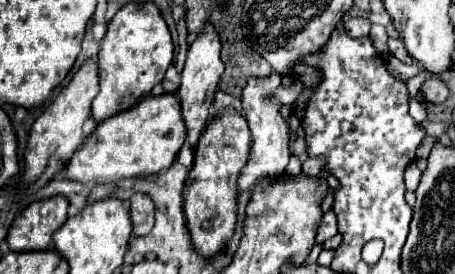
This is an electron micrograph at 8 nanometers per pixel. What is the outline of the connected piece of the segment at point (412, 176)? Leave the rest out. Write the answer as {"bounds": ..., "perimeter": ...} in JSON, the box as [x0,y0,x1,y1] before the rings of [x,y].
{"bounds":[405,162,422,192],"perimeter":[[[415,162],[405,170],[405,186],[407,186],[407,190],[411,190],[411,192],[415,192],[417,190],[417,186],[419,186],[419,180],[421,180],[422,172],[415,166]]]}

